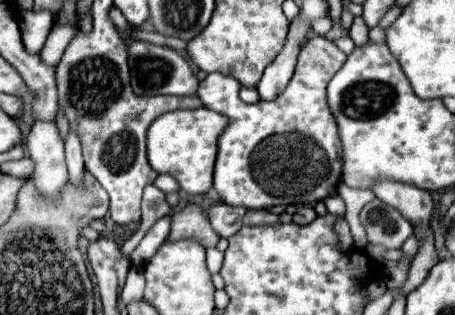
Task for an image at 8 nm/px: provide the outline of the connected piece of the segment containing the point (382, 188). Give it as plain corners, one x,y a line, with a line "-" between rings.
378,181
370,189
380,201
400,209
400,213
418,227
430,225
434,203
428,191
416,189
416,185
404,185
402,181

